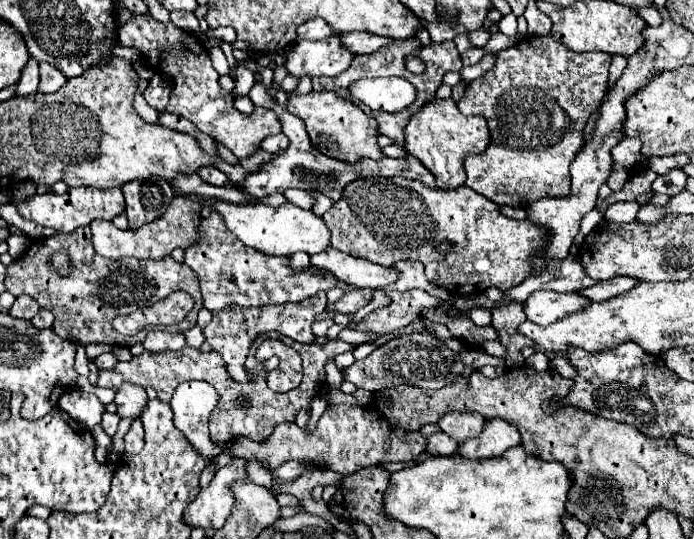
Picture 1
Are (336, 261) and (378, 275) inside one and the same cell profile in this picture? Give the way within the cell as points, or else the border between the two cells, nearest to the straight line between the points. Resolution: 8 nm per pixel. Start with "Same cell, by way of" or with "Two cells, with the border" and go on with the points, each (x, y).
Same cell, by way of (357, 274)

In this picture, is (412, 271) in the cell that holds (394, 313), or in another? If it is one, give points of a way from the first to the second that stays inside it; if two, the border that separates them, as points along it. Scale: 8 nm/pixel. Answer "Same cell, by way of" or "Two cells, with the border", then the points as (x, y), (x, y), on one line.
Two cells, with the border (387, 292), (393, 290), (398, 290), (399, 292), (406, 292), (412, 289), (424, 290), (427, 294), (439, 298), (444, 305)

